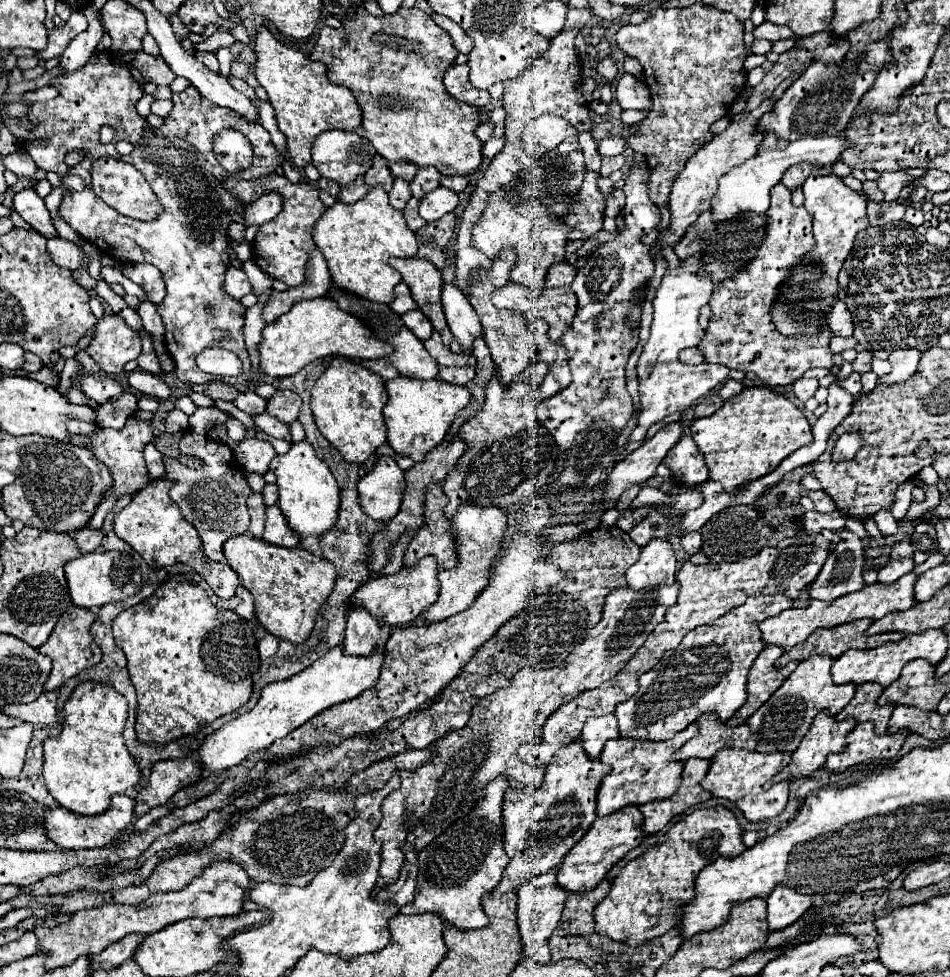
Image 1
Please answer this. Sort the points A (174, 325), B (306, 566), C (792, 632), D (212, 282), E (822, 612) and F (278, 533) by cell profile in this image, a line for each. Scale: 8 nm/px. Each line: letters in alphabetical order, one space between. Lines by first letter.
A D
B
C E
F

